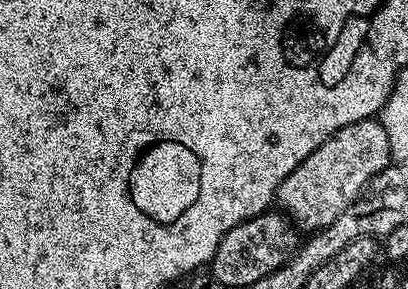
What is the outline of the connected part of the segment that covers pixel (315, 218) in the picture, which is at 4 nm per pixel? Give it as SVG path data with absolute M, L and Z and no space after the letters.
M366 118L360 122L354 122L338 130L332 138L324 140L316 150L309 152L309 156L305 156L305 160L301 160L301 164L297 164L297 168L293 168L293 172L289 172L289 176L285 176L285 180L279 185L277 191L278 205L284 206L282 209L286 211L290 221L300 231L323 230L326 226L333 224L346 209L358 201L364 193L362 190L368 189L373 177L390 166L392 162L389 136L385 132L382 121Z

